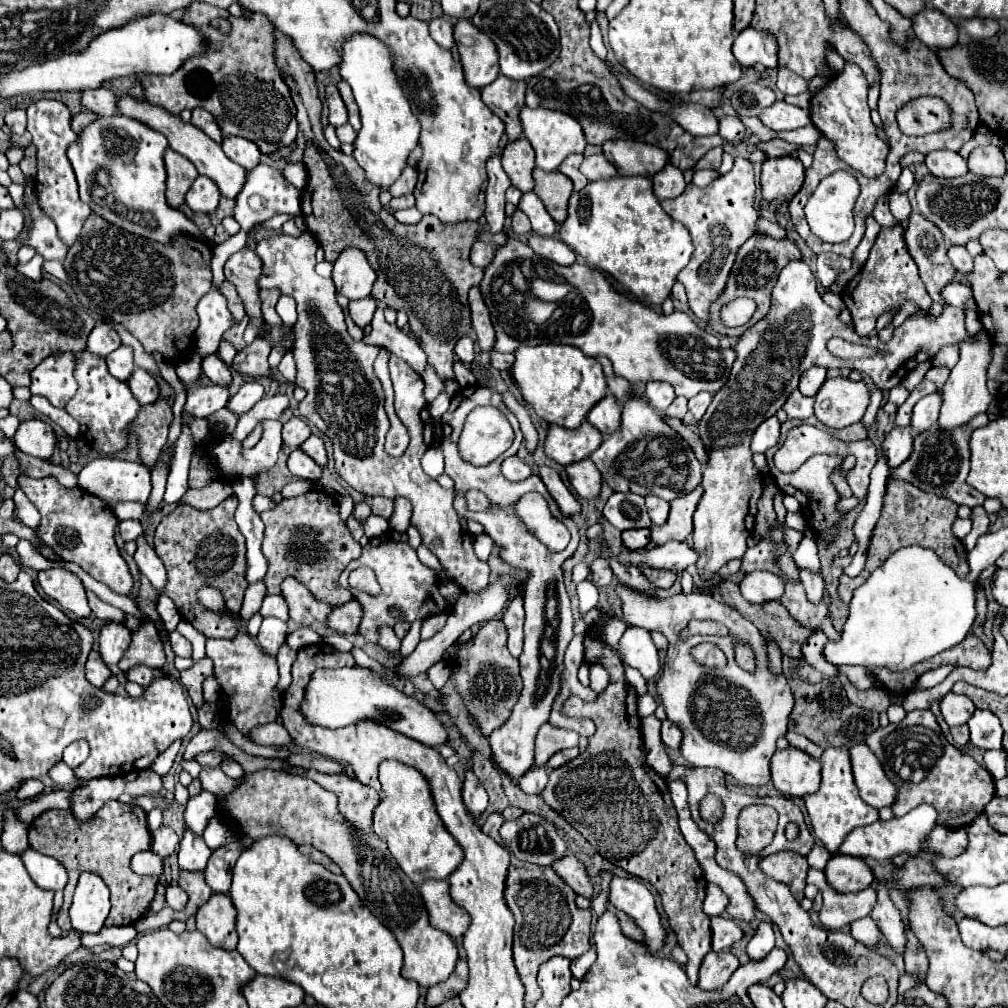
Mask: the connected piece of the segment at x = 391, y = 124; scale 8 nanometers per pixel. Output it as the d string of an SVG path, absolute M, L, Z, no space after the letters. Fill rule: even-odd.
M353 34L343 44L343 60L339 64L341 78L353 88L355 102L361 112L363 128L357 134L353 156L365 170L365 178L387 190L403 172L407 156L419 140L419 120L411 112L411 106L399 88L397 76L391 68L391 56L385 44L369 34Z

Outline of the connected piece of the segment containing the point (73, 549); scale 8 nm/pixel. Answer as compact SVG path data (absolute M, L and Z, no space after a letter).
M19 476L19 488L27 494L29 502L41 514L39 538L59 558L79 564L89 576L107 584L117 594L131 592L133 578L113 540L117 518L111 512L111 508L105 504L105 500L101 500L81 488L65 488L53 476L45 476L41 480L35 480L29 476Z

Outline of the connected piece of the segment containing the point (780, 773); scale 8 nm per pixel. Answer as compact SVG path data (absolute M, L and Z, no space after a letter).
M797 748L777 750L771 758L771 782L789 798L803 798L819 788L819 760Z

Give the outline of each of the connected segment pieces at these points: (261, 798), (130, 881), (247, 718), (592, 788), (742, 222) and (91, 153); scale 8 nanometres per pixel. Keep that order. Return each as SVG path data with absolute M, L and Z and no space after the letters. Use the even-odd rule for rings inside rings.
M259 770L245 774L243 784L237 786L233 796L227 796L225 806L237 822L247 828L247 836L253 840L277 834L287 836L297 846L311 844L325 852L341 868L365 906L395 934L405 954L403 978L415 980L423 988L431 988L451 976L459 960L455 940L429 924L419 888L401 872L401 868L397 868L397 862L387 852L385 844L375 834L361 836L359 832L353 832L349 824L343 824L341 814L337 812L337 796L301 776L289 776L283 770Z
M117 800L105 802L105 806L87 822L79 822L73 814L65 810L49 810L35 818L29 826L29 846L33 850L39 848L41 854L53 856L59 860L69 874L69 881L63 890L63 904L57 915L57 923L63 932L72 929L69 918L69 908L75 891L71 884L77 882L81 872L95 872L103 878L109 886L111 909L104 926L123 926L133 924L141 918L141 914L149 908L155 896L155 882L157 878L151 876L137 876L129 868L129 860L135 852L147 850L151 846L151 836L147 830L145 812L139 806L123 804Z
M239 632L233 640L207 638L207 655L215 664L215 676L223 692L229 696L229 714L227 718L247 736L247 732L257 724L275 722L281 708L281 692L275 690L279 680L277 662L269 660L257 648L257 642L251 640L247 632Z
M595 630L585 640L585 658L589 664L605 664L611 674L611 684L593 704L571 706L571 714L587 714L595 722L597 734L589 738L589 748L583 754L551 770L541 798L577 828L603 858L655 886L661 894L669 928L687 954L687 978L691 984L697 984L699 966L711 950L709 918L701 912L701 900L705 898L701 868L681 836L667 782L645 764L637 694L625 680L624 667L617 656L609 656L609 648Z
M735 158L733 170L725 176L713 180L707 188L699 188L693 182L687 184L685 192L673 200L663 200L663 210L673 218L679 220L691 234L695 252L691 262L681 270L677 280L685 286L689 308L697 318L707 322L709 318L709 304L723 292L729 270L735 262L737 248L755 234L755 222L759 214L753 208L753 164L747 158Z
M99 116L67 152L77 174L81 200L107 222L159 244L171 244L183 232L203 238L199 228L165 200L165 148L167 140L163 134L129 116Z

